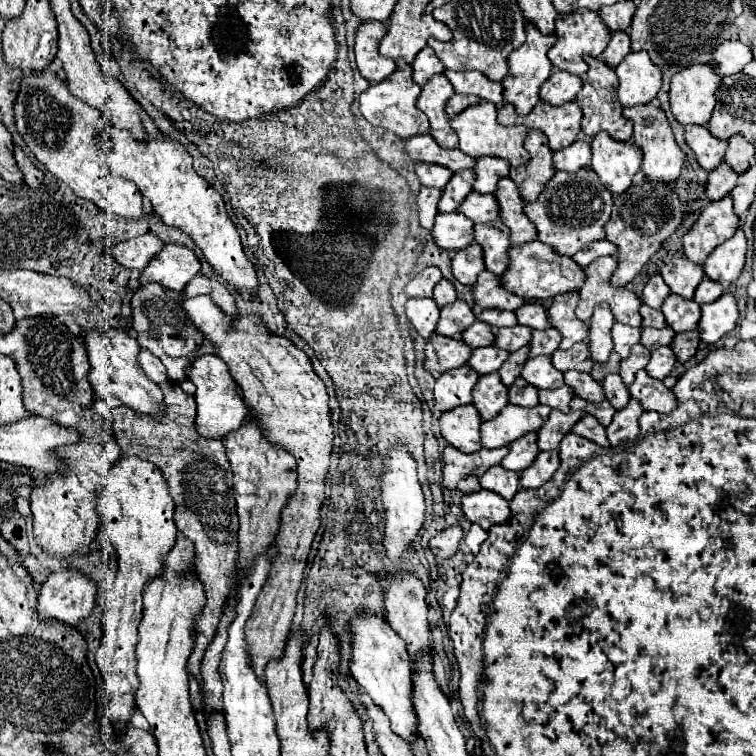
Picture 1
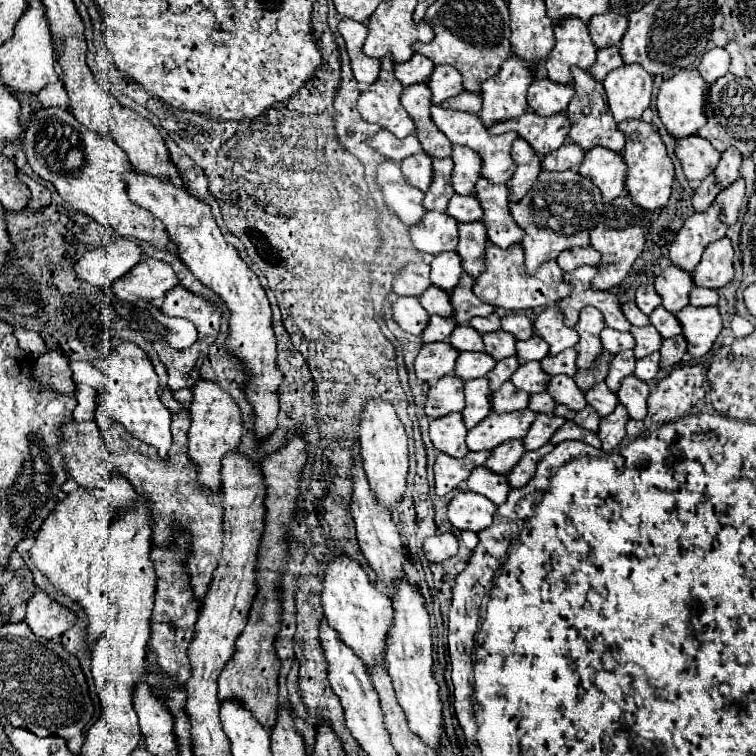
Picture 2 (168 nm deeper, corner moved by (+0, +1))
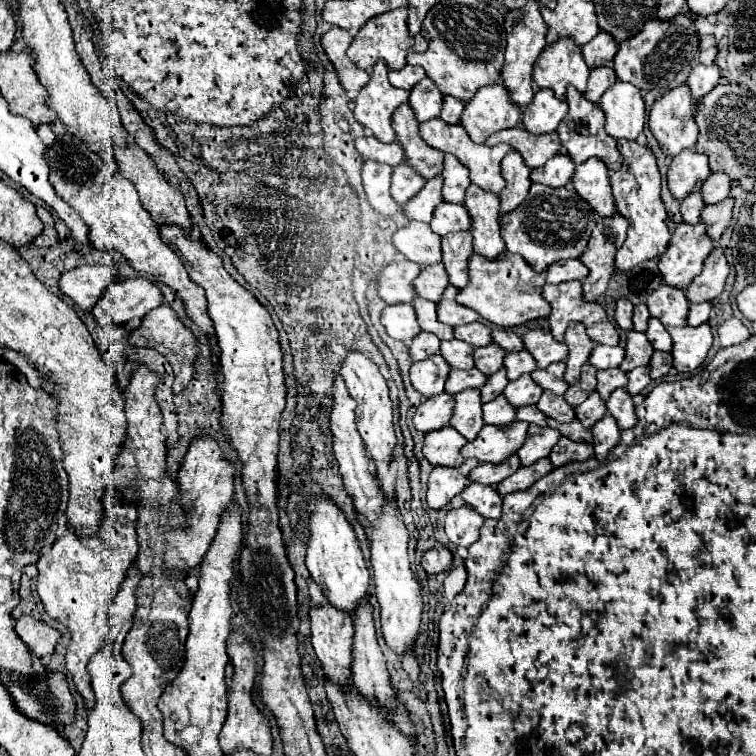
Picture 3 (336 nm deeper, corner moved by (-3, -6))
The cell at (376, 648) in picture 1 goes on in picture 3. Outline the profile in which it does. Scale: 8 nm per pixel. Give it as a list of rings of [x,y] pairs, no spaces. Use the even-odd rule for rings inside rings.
[[[314,497],[310,509],[312,509],[312,517],[310,517],[306,567],[314,583],[322,589],[322,593],[330,601],[330,605],[352,617],[360,607],[360,603],[368,597],[368,589],[370,589],[370,573],[364,563],[364,555],[358,547],[356,535],[350,523],[346,521],[344,513],[328,497]]]

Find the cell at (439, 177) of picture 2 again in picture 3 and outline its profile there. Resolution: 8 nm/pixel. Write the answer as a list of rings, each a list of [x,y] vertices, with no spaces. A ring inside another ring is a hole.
[[[438,175],[434,179],[430,179],[422,187],[422,191],[406,203],[406,217],[430,223],[432,213],[440,203],[444,203],[444,199],[442,199],[442,177]]]

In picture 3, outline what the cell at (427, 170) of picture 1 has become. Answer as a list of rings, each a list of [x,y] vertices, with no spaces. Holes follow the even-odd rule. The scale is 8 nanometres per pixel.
[[[406,163],[394,167],[394,173],[392,173],[392,197],[398,201],[398,203],[406,203],[410,201],[418,189],[422,189],[426,185],[426,177],[414,173],[414,169]]]

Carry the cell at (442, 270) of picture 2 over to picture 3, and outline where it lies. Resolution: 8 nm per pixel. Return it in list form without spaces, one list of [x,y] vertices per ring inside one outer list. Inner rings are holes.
[[[442,263],[422,269],[422,273],[418,275],[418,281],[414,281],[416,293],[428,301],[434,301],[434,303],[438,303],[442,299],[442,293],[446,291],[448,285],[450,285],[448,273]]]

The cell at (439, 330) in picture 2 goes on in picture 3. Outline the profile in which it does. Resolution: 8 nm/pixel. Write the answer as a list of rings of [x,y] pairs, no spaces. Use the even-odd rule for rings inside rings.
[[[420,333],[416,335],[410,343],[410,355],[412,355],[412,361],[422,361],[434,353],[438,353],[440,349],[440,339],[434,335],[434,333]]]

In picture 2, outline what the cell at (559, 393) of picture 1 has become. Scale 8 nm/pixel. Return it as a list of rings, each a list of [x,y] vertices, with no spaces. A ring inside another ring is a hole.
[[[547,392],[531,394],[527,408],[531,408],[531,410],[537,412],[537,414],[553,414],[553,410],[555,410],[555,400],[553,400]]]

